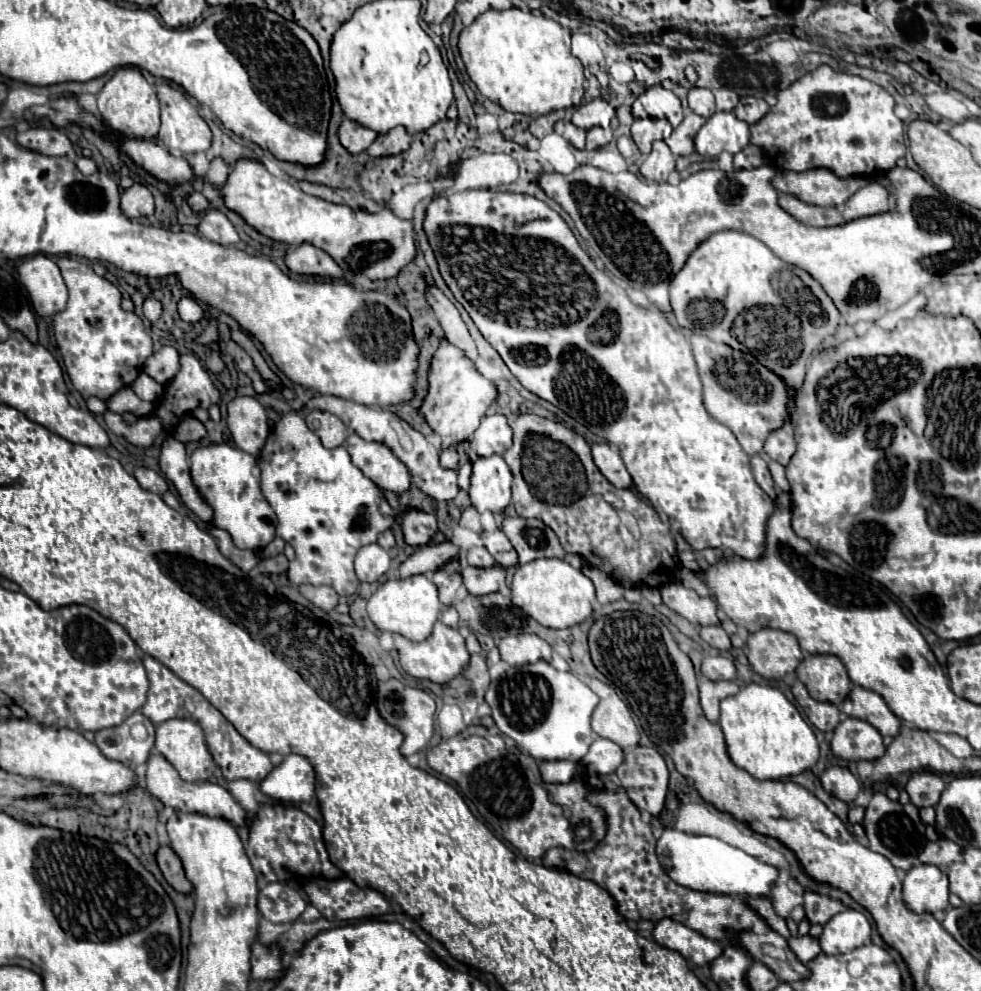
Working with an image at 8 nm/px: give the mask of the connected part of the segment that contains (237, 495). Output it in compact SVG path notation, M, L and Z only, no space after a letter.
M226 443L204 445L194 449L194 453L190 455L190 475L194 487L214 511L212 525L228 531L238 549L260 551L274 539L276 515L270 503L262 497L260 467L256 463L256 457Z

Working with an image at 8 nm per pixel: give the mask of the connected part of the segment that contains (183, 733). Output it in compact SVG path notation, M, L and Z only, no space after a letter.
M168 719L158 725L154 747L174 765L184 781L206 781L216 769L200 725L190 719Z

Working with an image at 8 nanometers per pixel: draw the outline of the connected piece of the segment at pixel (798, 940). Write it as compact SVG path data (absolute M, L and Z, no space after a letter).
M804 935L804 937L790 937L788 939L788 945L790 949L796 953L796 957L800 961L812 961L822 949L820 949L820 941L818 937L812 937L812 935Z

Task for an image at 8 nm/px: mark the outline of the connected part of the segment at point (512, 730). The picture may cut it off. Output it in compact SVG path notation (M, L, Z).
M544 659L532 665L510 667L504 677L490 683L486 703L492 707L492 719L500 733L514 739L518 747L538 761L566 759L578 763L600 737L592 729L592 711L598 705L598 695L574 673L556 671Z

